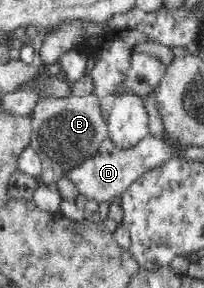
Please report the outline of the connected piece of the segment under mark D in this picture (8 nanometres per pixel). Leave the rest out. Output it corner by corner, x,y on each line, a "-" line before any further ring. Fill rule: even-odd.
150,133
150,135
147,135
147,137
137,143
137,147
131,147
127,151
114,147
108,138
100,145
98,153
91,159
83,162
81,167
75,167
69,173
62,174
76,185
78,191
83,193
87,200
93,199
98,204
105,201
114,202
115,197
125,193
125,190
138,177
141,177
151,169
163,165
167,161
171,161
171,159
183,158
185,149
188,148
188,145
183,141
179,141
167,133
163,133
161,136
153,136

